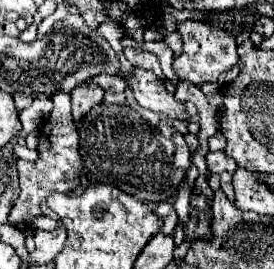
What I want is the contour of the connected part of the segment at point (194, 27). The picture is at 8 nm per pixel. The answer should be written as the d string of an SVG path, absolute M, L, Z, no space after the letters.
M184 21L178 25L178 33L184 43L182 53L174 59L174 73L178 79L184 79L188 83L202 87L202 83L216 81L220 73L224 73L226 69L238 63L236 41L234 41L234 35L230 35L228 31L218 29L204 21Z

